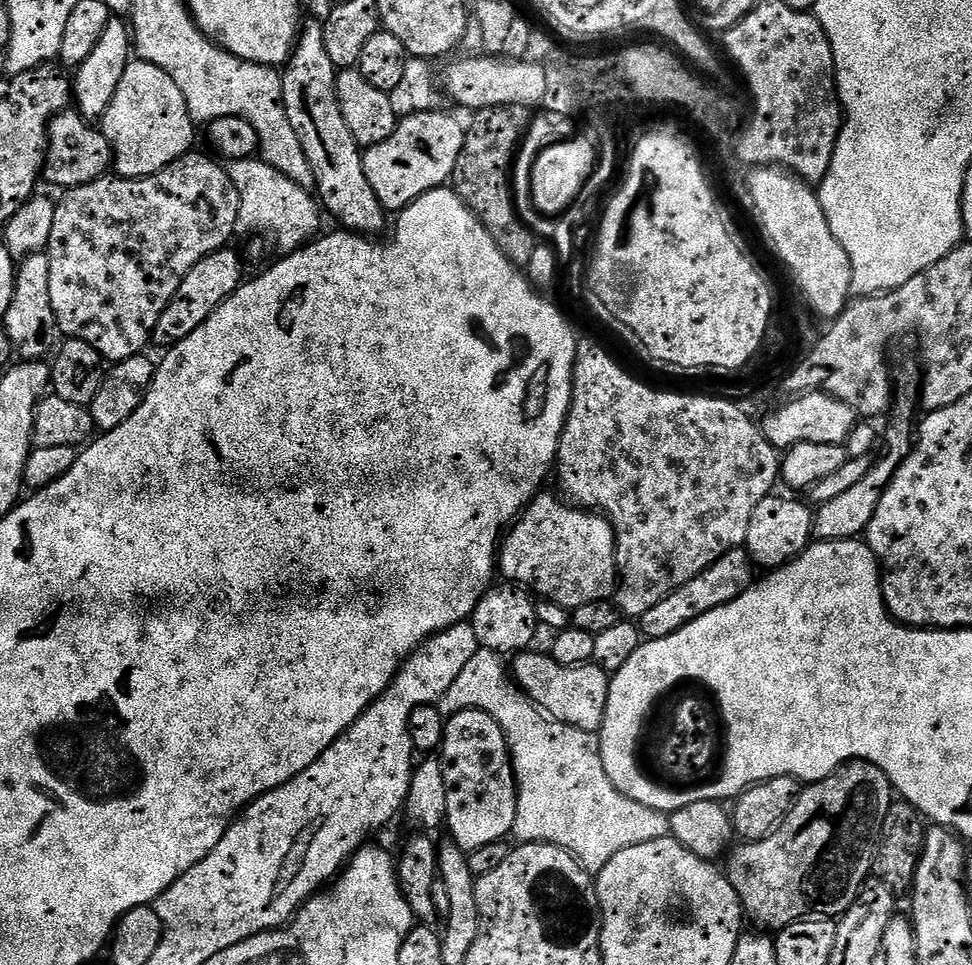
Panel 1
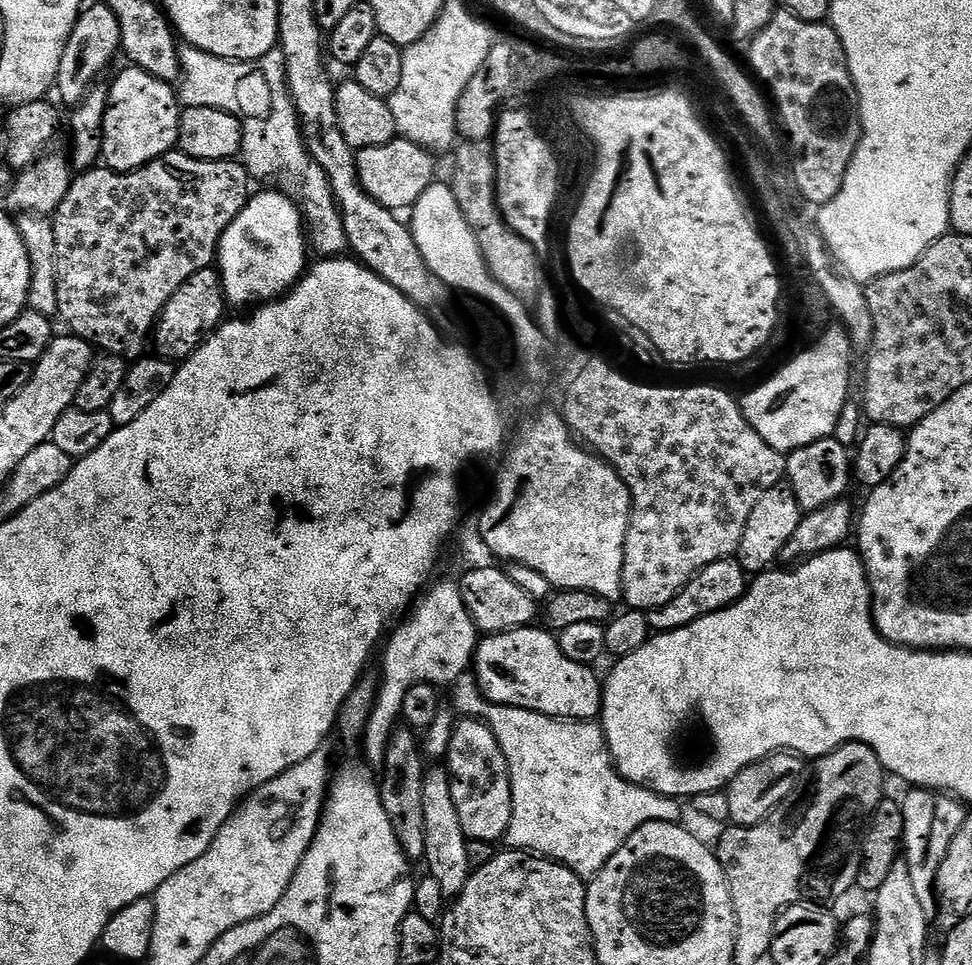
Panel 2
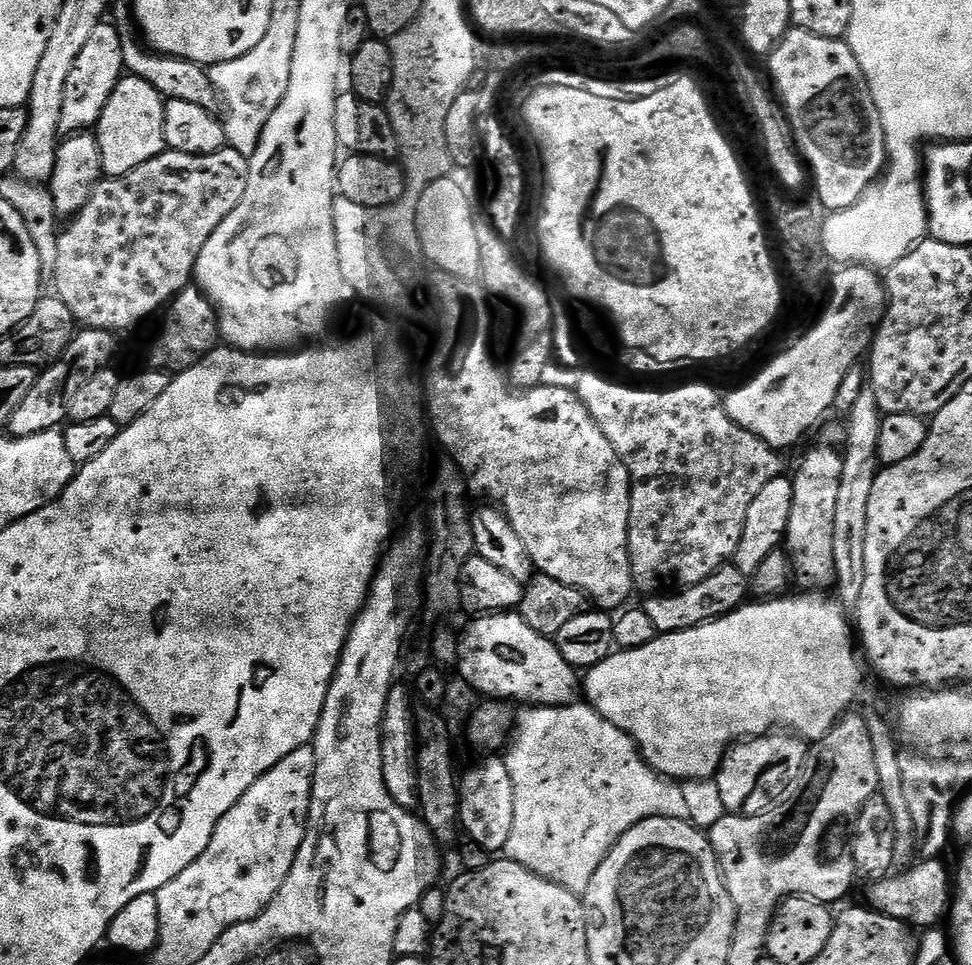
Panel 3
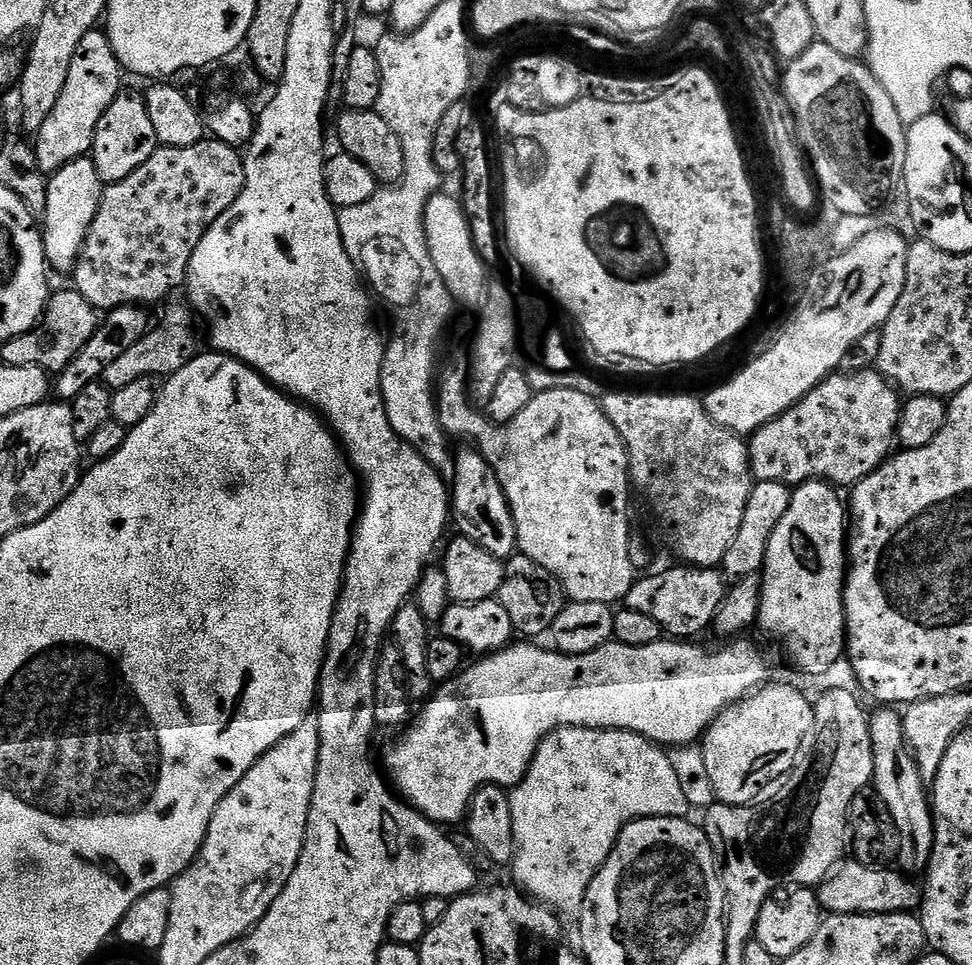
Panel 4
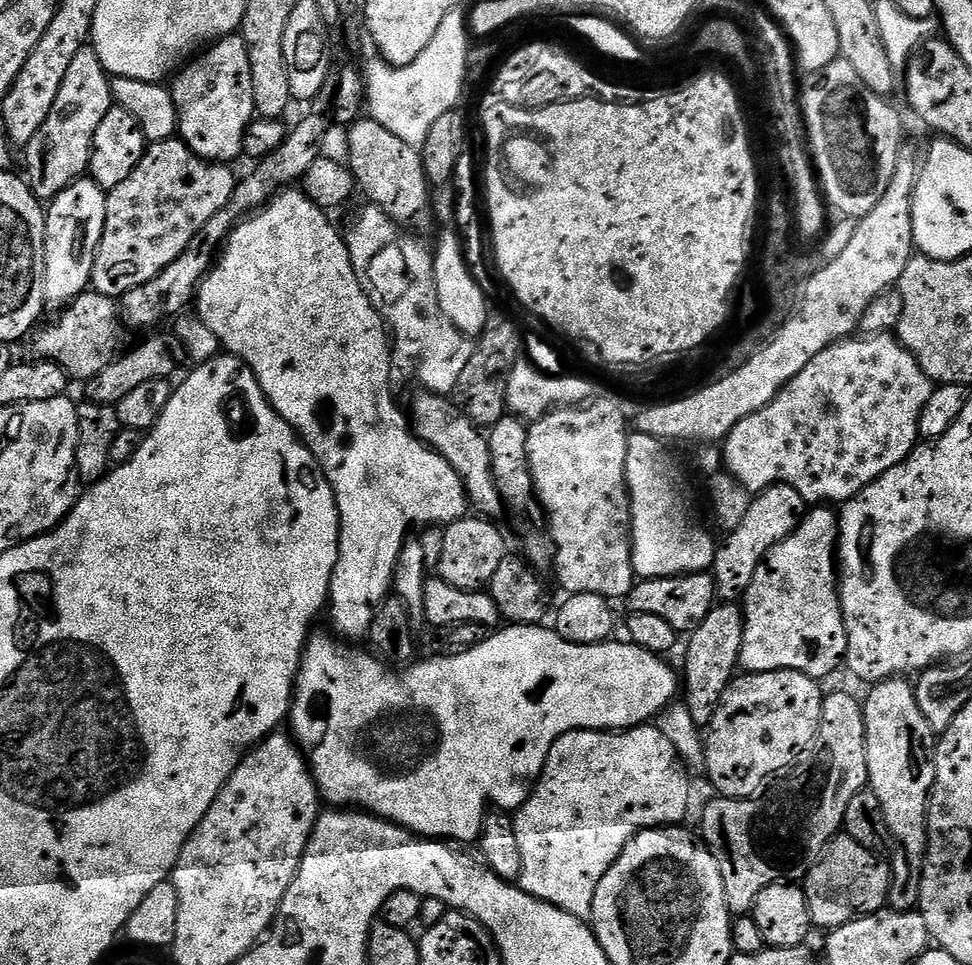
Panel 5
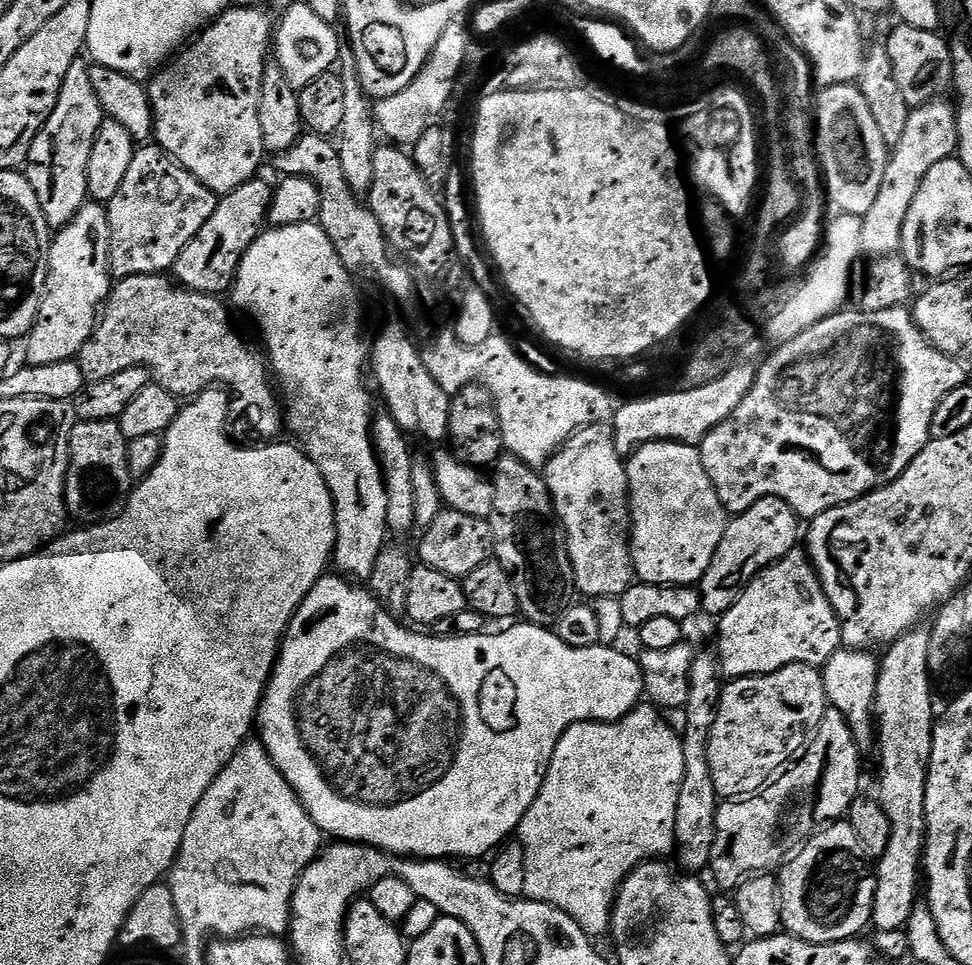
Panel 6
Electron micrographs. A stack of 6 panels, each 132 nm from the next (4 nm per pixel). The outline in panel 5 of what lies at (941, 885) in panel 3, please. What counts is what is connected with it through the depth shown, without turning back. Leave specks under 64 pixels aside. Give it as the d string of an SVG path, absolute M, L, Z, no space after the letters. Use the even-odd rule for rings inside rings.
M846 834L833 839L824 855L808 869L808 875L803 877L802 880L806 902L810 910L810 918L817 929L824 928L823 930L831 930L842 927L842 925L849 923L851 920L872 915L887 905L888 893L892 891L892 877L894 872L890 864L888 868L887 862L880 859L884 858L881 858L875 852L858 846L858 842L854 842Z

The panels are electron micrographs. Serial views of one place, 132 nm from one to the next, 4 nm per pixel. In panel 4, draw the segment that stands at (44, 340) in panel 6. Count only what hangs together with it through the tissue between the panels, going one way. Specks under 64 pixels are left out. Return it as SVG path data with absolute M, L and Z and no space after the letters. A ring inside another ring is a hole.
M91 158L75 160L62 170L48 176L48 193L46 194L46 210L42 217L42 235L44 237L44 258L48 261L53 273L71 273L76 266L82 246L86 242L86 234L96 217L100 205L102 185L98 178L98 170Z

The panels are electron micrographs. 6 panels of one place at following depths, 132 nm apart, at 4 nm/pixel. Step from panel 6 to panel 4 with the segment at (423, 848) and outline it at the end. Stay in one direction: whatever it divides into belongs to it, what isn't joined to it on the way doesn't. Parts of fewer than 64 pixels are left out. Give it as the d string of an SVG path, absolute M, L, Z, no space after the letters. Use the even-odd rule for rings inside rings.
M661 638L650 646L626 646L609 642L601 648L590 650L589 653L574 654L570 656L551 647L539 648L536 642L513 642L507 648L501 648L498 652L485 655L477 664L469 663L453 680L445 680L433 691L427 700L423 701L420 713L415 713L414 719L399 733L401 735L392 744L392 749L384 756L384 764L388 767L386 776L394 785L395 791L407 803L411 804L416 811L423 814L427 820L431 820L437 826L449 826L465 819L468 814L468 803L474 798L474 794L485 784L496 784L499 788L511 790L522 782L522 778L528 773L530 762L538 750L545 736L556 732L560 728L620 728L624 732L637 732L653 744L661 746L695 745L708 731L708 727L715 722L724 708L743 700L745 696L751 696L757 688L763 688L769 683L768 664L764 656L748 641L748 638L736 638L725 648L699 648L696 642L685 642L680 638Z

